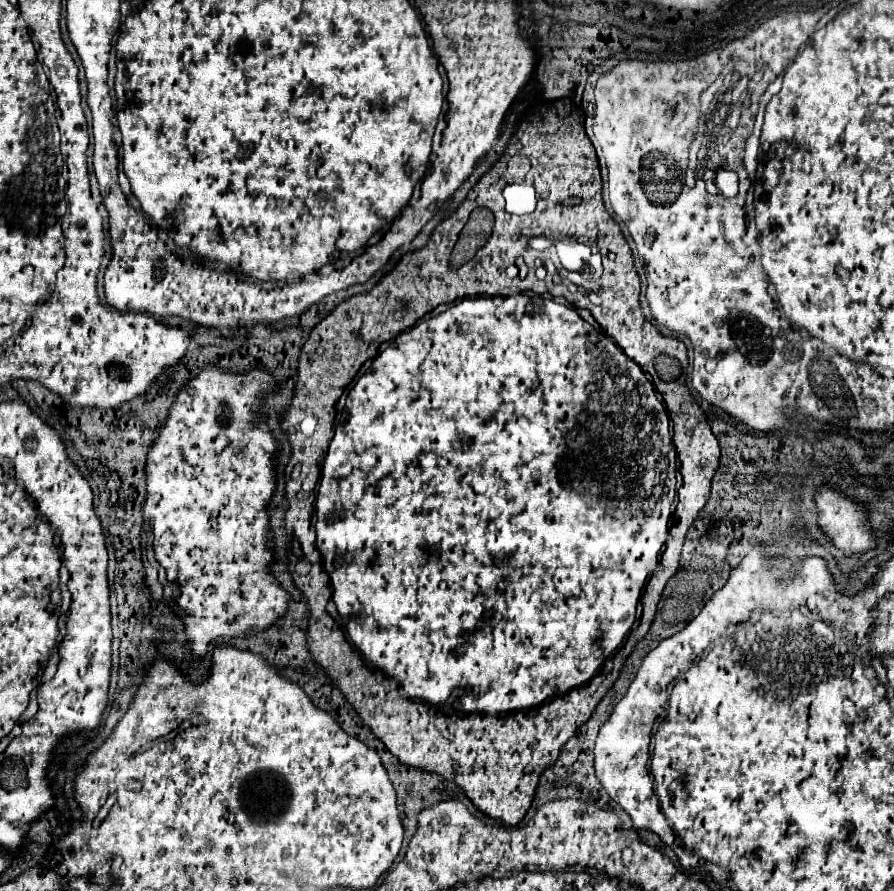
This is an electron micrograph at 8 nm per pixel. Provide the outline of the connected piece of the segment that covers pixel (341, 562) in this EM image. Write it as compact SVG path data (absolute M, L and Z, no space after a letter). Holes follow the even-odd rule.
M556 99L556 101L546 101L546 103L540 103L540 105L536 105L536 107L534 107L534 109L530 109L530 111L528 111L528 113L526 113L526 115L524 115L524 117L522 117L522 121L520 121L520 125L518 125L518 129L516 129L516 133L514 133L514 135L512 135L512 139L510 139L510 143L508 143L508 147L506 147L506 151L504 151L504 157L502 157L502 159L498 159L498 161L496 161L496 163L494 163L494 165L492 165L492 169L490 169L490 171L488 171L488 173L484 173L484 175L482 175L482 177L480 177L480 179L478 179L478 183L476 183L476 185L474 185L474 187L472 187L472 189L470 189L470 191L468 191L468 195L466 195L466 199L464 199L464 203L462 203L462 205L460 205L460 207L458 207L458 209L456 209L456 211L454 211L454 213L452 213L452 215L450 215L450 217L446 217L446 219L444 219L444 221L440 221L440 223L438 223L438 225L436 225L436 229L434 229L434 231L432 231L432 235L430 235L430 241L428 241L428 243L426 243L426 245L424 245L424 247L422 247L422 249L416 249L416 251L412 251L412 253L406 253L406 255L404 255L404 257L402 257L402 259L400 259L400 261L398 261L398 263L396 263L396 267L394 267L394 269L392 269L392 271L390 271L390 273L386 273L386 275L384 275L384 277L382 277L382 279L380 279L380 283L376 283L376 285L374 285L374 289L372 289L372 291L368 291L368 293L364 293L364 295L354 295L354 297L350 297L350 299L346 299L346 301L342 301L342 303L340 303L340 305L338 305L338 307L336 307L336 309L334 309L334 311L332 311L332 313L330 313L330 315L328 315L328 317L326 317L326 319L322 319L322 321L320 321L320 323L318 323L318 325L316 325L316 327L314 327L314 329L312 329L312 333L310 333L310 337L308 337L308 341L306 341L306 345L304 345L304 347L302 347L302 355L300 355L300 365L298 365L298 383L296 383L296 397L294 397L294 401L292 401L292 407L290 407L290 409L288 409L288 413L286 413L286 415L284 415L284 421L282 421L282 429L284 429L284 431L286 431L286 435L288 435L288 437L290 437L290 443L292 443L292 459L290 459L290 463L288 463L288 465L286 465L286 469L284 469L284 473L286 473L286 497L288 497L288 501L290 501L290 509L288 509L288 511L286 511L286 529L290 529L290 531L294 531L294 529L310 529L310 523L312 523L312 513L314 513L314 501L316 501L316 491L314 491L314 489L316 489L316 485L318 485L318 479L320 479L320 485L318 485L318 501L316 501L316 513L318 513L318 523L316 523L316 535L318 535L318 549L320 549L320 555L322 555L322 565L324 565L324 569L326 569L326 573L324 573L324 571L322 571L322 567L312 567L312 571L310 571L310 573L308 573L308 575L306 575L306 577L302 577L302 581L300 581L300 579L298 579L298 575L296 575L296 573L292 573L292 575L294 575L294 579L296 579L296 585L298 585L298 589L300 589L300 591L302 591L302 593L304 593L304 597L306 597L306 599L308 599L308 603L310 603L310 629L308 629L308 647L310 647L310 653L312 653L312 655L314 655L314 659L316 659L316 661L318 661L318 663L320 663L320 665L322 665L322 667L324 667L324 671L326 671L326 673L328 673L328 675L332 675L332 679L334 679L334 681L336 681L336 685L338 685L338 687L340 687L340 691L344 691L344 695L346 695L346 699L348 699L348 701L350 701L350 703L352 703L352 705L354 705L354 709L356 709L356 711L358 711L358 715L360 715L360 717L362 717L362 721L364 721L364 723L366 723L366 725L368 725L368 727L370 727L370 729L372 729L372 733L374 733L374 735L376 735L376 737L378 737L378 739L380 739L380 741L382 741L382 743L384 743L384 745L386 745L386 747L388 747L388 751L390 751L390 753L392 753L392 755L396 755L396 757L398 757L398 759L400 759L400 761L402 761L402 763L406 763L406 765L412 765L412 767L422 767L422 769L426 769L426 771L432 771L432 773L438 773L438 775L442 775L442 777L444 777L444 779L448 779L448 781L454 781L454 783L456 783L456 785L460 785L460 787L462 787L462 789L464 789L464 791L466 791L466 795L468 795L468 797L470 797L470 801L472 801L472 803L474 803L474 805L476 805L476 807L478 807L478 809L480 809L480 811L484 811L484 813L486 813L486 815L490 815L490 817L494 817L494 819L502 819L502 821L504 821L504 823L508 823L508 825L516 825L516 823L520 823L520 821L522 821L522 819L524 819L524 815L526 815L526 811L528 811L528 809L530 809L530 803L532 803L532 799L534 799L534 791L536 791L536 785L538 785L538 777L540 777L540 775L542 775L542 771L544 771L544 769L546 769L546 767L550 767L550 765L552 765L552 763L554 763L554 761L556 761L556 759L558 759L558 755L560 755L560 749L562 749L562 745L564 745L564 743L566 743L566 741L568 741L568 739L570 739L570 737L572 737L572 735L574 735L574 733L576 733L576 729L578 729L578 727L580 727L580 725L582 725L582 723L586 723L586 721L588 721L588 717L590 717L590 715L592 715L592 713L594 713L594 709L596 709L596 705L598 705L598 701L600 701L600 699L602 699L602 697L604 697L604 695L606 695L606 693L608 693L608 691L610 691L610 687L612 687L612 685L614 685L614 681L616 681L616 677L618 677L618 675L620 675L620 667L622 667L622 663L624 663L624 659L626 659L626 657L628 657L628 655L630 655L630 651L632 651L632 649L634 649L634 645L636 645L636 643L638 643L638 641L640 641L640 639L642 639L642 637L644 637L644 635L646 635L646 631L648 631L648 629L650 629L650 625L652 625L652 619L654 619L654 613L656 613L656 605L658 605L658 601L660 601L660 595L662 595L662 589L664 589L664 587L666 587L666 583L668 583L668 579L670 579L670 577L672 577L672 575L674 575L674 573L676 573L676 569L678 569L678 559L680 559L680 551L682 551L682 545L684 545L684 537L686 537L686 531L688 531L688 529L690 529L690 525L692 525L692 523L694 523L694 519L696 519L696 517L698 517L698 513L700 513L700 509L702 509L702 507L704 507L704 505L706 505L706 501L708 501L708 495L710 495L710 481L712 481L712 477L714 477L714 471L716 471L716 467L718 467L718 461L720 461L720 447L718 447L718 441L716 441L716 437L714 437L714 435L712 435L712 431L710 431L710 425L708 425L708 419L706 419L706 413L704 413L704 411L702 411L702 409L700 409L700 405L698 405L698 403L696 403L696 401L694 401L694 397L662 397L662 399L664 399L664 401L662 401L662 399L660 399L660 395L658 395L658 393L656 393L656 389L654 389L654 385L652 385L652 383L650 383L650 381L648 381L648 379L646 379L646 375L644 375L644 371L646 371L646 373L650 373L650 375L652 375L652 379L654 379L654 381L658 381L658 383L660 383L660 381L662 381L662 379L660 379L660 377L658 377L658 373L656 373L656 369L654 369L654 363L652 363L652 361L654 361L654 357L656 357L656 355L660 355L660 353L666 353L666 355L672 355L672 357L676 357L676 359L678 359L678 361L680 361L680 363L682 363L682 367L684 367L684 369L686 369L686 365L688 365L688 357L686 357L686 345L684 345L684 343L682 343L682 341L678 341L678 339L672 339L672 337L664 337L664 335L662 335L662 333L660 333L660 331L658 331L658 329L656 329L656 327L654 327L654 325L652 325L652 323L650 323L650 321L646 321L646 317L644 317L644 315L642 315L642 309L640 309L640 303L638 303L638 297L640 297L640 279L638 279L638 273L636 273L636 267L634 267L634 261L632 261L632 251L630 251L630 247L628 247L628 243L626 243L626 239L624 239L624 237L622 237L622 231L620 231L620 227L618 227L618 223L616 223L616 221L614 221L614 219L612 219L612 217L610 217L610 215L608 215L608 213L606 213L606 209L602 209L602 204L604 204L604 203L603 203L603 200L602 200L602 179L601 179L601 173L600 173L600 169L598 169L598 167L592 167L592 165L596 165L596 163L592 163L592 161L598 161L598 159L596 159L596 153L594 153L594 147L592 147L592 143L590 143L590 139L588 139L588 135L586 135L586 131L584 131L584 119L586 119L586 115L584 115L584 111L582 111L582 107L580 107L580 105L576 105L576 103L572 103L572 99ZM516 153L522 153L522 155L524 155L524 157L528 157L528 159L530 159L530 161L532 161L532 169L530 169L530 173L528 173L528 175L526 175L526 181L528 181L528 183L532 183L532 185L534 185L534 187L536 187L536 193L538 193L538 195L536 195L536 197L540 197L540 203L542 203L542 205L544 205L544 203L546 203L546 205L548 205L548 201L554 201L554 199L560 199L560 201L566 201L566 199L570 199L570 197L584 197L584 201L582 201L582 203L588 203L588 205L592 205L592 201L594 201L594 217L596 217L596 243L598 243L598 245L600 245L600 247L604 247L604 249L606 249L606 251L612 251L612 253L614 253L614 255L616 255L616 259L614 259L614 261L612 261L612 263L606 263L606 265L604 265L604 273L602 273L602 277L600 277L600 279L598 279L598 281L600 281L600 285L602 285L602 287L604 287L604 291L602 291L602 293L600 293L600 297L602 297L602 305L600 305L600 307L596 307L596 305L592 305L592 303L590 303L590 301L586 301L586 299L584 299L584 301L578 301L578 299L582 299L582 295L570 295L570 293L568 293L568 291L566 291L566 293L564 293L564 295L566 295L566 299L568 299L568 297L572 297L572 299L570 299L570 301L572 301L572 305L576 305L576 307L582 307L582 309L590 309L590 313L592 313L592 317L594 317L594 319L596 319L596 323L598 323L598 325L600 325L600 327L602 327L602 329L604 329L604 333L608 333L608 335L604 335L604 333L602 333L602 331L596 331L596 329L594 329L594 327L592 327L592 325L590 325L590 323L586 323L586 321L584 321L584 319L580 319L580 317L578 317L578 313L576 313L576 309L572 309L572 307L566 307L566 305L558 305L558 303L554 303L554 301L552 301L552 299L542 299L542 297L526 297L526 295L516 295L516 293L524 293L524 291L526 291L526 285L528 285L528 289L530 289L530 277L534 277L534 265L532 265L532 259L530 259L530 261L528 261L528 253L530 253L530 249L528 249L528 247L526 247L526 237L524 237L524 235L522 235L522 233L520 233L520 229L522 229L522 227L526 227L526 225L528 225L528 223L530 223L530 219L528 219L528 217L516 217L516 215L508 215L508 213L506 213L506 211L504 211L504 201L502 201L502 189L504 189L504 187L506 187L506 185L508 185L508 181L506 181L506 163L508 163L508 159L510 159L510 157L512 157L512 155L516 155ZM550 161L556 161L556 163L558 163L558 167L556 167L556 165L554 165L554 169L550 169L550 171L548 171L548 167L550 167L550 165L548 165L548 163L550 163ZM476 205L480 205L480 207L488 207L488 209L490 209L490 211L492 211L492 213L494 213L494 217L496 217L496 225L494 225L494 229L492 229L492 235L490 235L490 239L488 239L488 241L486 241L486 245L484 245L484 247L482 247L482 249L480 249L480 251L478 251L478 253L476 253L476 255L474 255L474 259L472 259L472 261L468 261L468 263L466 263L466 265L462 265L462 267L460 267L460 269L450 269L450 267L448 267L448 257L450 257L450 251L452 251L452 247L454 247L454 245L456 245L456 239L458 239L458 235L460 235L460 231L462 231L462 225L464 225L464 223L466 223L466 221L468 221L468 215L470 215L470 213L472 213L472 209L474 209L474 207L476 207ZM518 257L522 257L522 259L524 259L524 261L528 261L528 277L526 277L526 279L524 279L524 281L522 281L522 279L518 279L518 277L508 277L508 275L506 275L506 269L508 269L508 267L510 267L510 265L514 265L514 261L516 261L516 259L518 259ZM442 303L454 303L454 305L450 305L450 309L446 309L446 311L444 311L444 313L440 313L440 315L436 315L436 317L428 317L428 319L422 319L422 317L424 317L424 315L426 315L426 313L430 313L430 311L432 311L432 309L436 309L436 307L438 307L438 305L442 305ZM392 337L396 337L396 339L394 339L394 341L392 341L392 343L390 343L390 345L388 345L388 347L386 347L386 349L384 349L384 351L382 351L382 353L380 353L380 355L378 355L378 357L376 357L376 353L378 353L378 347L380 347L380 345L382 345L382 343L384 343L384 341L388 341L388 339L392 339ZM368 359L372 359L372 363L370 363L370 369L368 369L368 371L366 371L366 373L364 373L364 375L362 375L362 377L360 377L360 379L358 379L358 381L356 381L356 383L354 383L354 387L352 387L352 389L350 389L350 393L348 393L348 399L346 399L346 407L344 407L344 413L342 413L342 417L340 417L340 419L338 419L338 423L336 423L336 431L334 431L334 417L336 417L336 403L338 403L338 399L340 399L340 395L342 395L342 391L344 391L344 389L346 389L346 387L348 387L348 385L350 385L350 383L352 383L352 379L354 379L354 377L356 377L356 373L358 373L358 369L360 369L360 367L362 367L362 365L364 365L364 363L366 363L366 361L368 361ZM308 413L312 413L312 415L314 415L314 417L318 417L318 429L316 429L316 433L314 433L314 435L312 435L312 437L308 437L308 439L306 439L306 437L304 437L304 435L302 435L302 433L300 433L300 421L302 421L302 419L304 419L304 415L308 415ZM678 461L680 461L680 475L682 475L682 487L680 487L680 489L678 489L678 503L676 503L676 511L674 511L674 515L672 515L672 517L674 517L674 519L676 519L676 521L674 521L674 525L670 525L670 529L668 529L668 519L670 519L670 513L672 513L672 503L674 503L674 499L676 499L676 473L678 473ZM328 575L330 575L330 581L332 581L332 585L334 585L334 603L336 603L336 607L338 607L338 613L340 613L340 617L342 617L342 621L344 621L344 623L346 623L346 631L348 631L348 635L350 635L350 639L352 639L352 643L354 643L354 647L356 647L356 649L358 649L358 651L360 651L360 653L356 653L356 651L354 651L354 647L352 647L352 643L350 643L350 641L348 641L348 637L346 637L346 633L344 633L344 629L342 629L342 631L340 631L340 625L338 625L338 623L336 623L336 621L334 621L334 619L330 619L330 615L328 615L328 611L326 611L326 607L328 607L328 601L330 601L330 599L332 599L332 587L330 587L330 581L328 581ZM642 589L644 589L644 597L642 597L642 619L640 619L640 623L638 623L638 627L636 627L636 629L632 629L632 625L634 625L634 621L636 621L636 607L638 607L638 603L640 603L640 595L642 595ZM624 639L626 639L626 643L624 643L624 647L622 647L622 649L620 649L620 651L618 651L618 655L616 655L616 657L614 657L614 659L610 659L610 663L608 663L608 661L606 661L606 659L608 659L608 657L610 657L610 655L612 655L612 651L616 651L616 649L618 649L618 647L620 647L620 645L622 645L622 641L624 641ZM362 659L364 659L364 661L366 661L366 663L370 663L370 665L374 665L374 667L378 667L378 669L380 669L380 671L382 671L382 673L384 673L384 675L388 675L388 677L392 677L392 679L394 679L394 681L396 681L396 683L398 683L398 685L400 685L400 687L402 687L402 689L404 689L404 691L406 691L406 693L408 693L408 697L410 697L410 699L420 699L420 701L426 701L426 703L430 703L430 705L436 705L436 707L442 707L442 709L446 709L446 711L448 711L448 713L458 713L458 715L482 715L482 713L484 713L484 715L498 715L498 713L508 713L508 711L518 711L518 709L520 709L520 713L508 713L508 715L506 715L506 717L456 717L456 715L448 715L448 717L446 717L446 715L438 715L438 713L436 713L436 715L434 715L434 719L432 719L432 721L426 721L426 723L418 723L418 701L410 701L410 699L408 699L408 697L406 697L406 695L404 695L404 691L402 691L402 689L400 689L400 687L398 687L398 685L396 685L396 683L394 683L394 681L392 681L392 679L386 679L386 677L382 677L382 675L378 675L378 673L374 673L374 671L372 671L372 669L370 669L370 667L368 667L368 665L366 665L366 663L364 663L364 661L362 661Z

